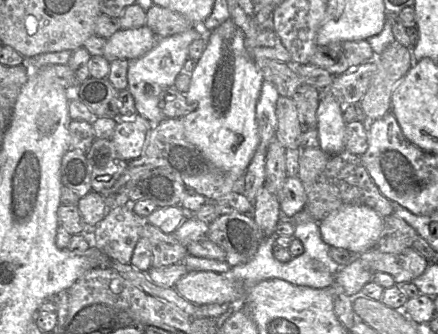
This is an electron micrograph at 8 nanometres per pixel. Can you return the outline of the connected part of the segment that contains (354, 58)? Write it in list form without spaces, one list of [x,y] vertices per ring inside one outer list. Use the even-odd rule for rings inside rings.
[[[340,40],[317,46],[309,64],[338,76],[373,60],[374,52],[367,40]]]

